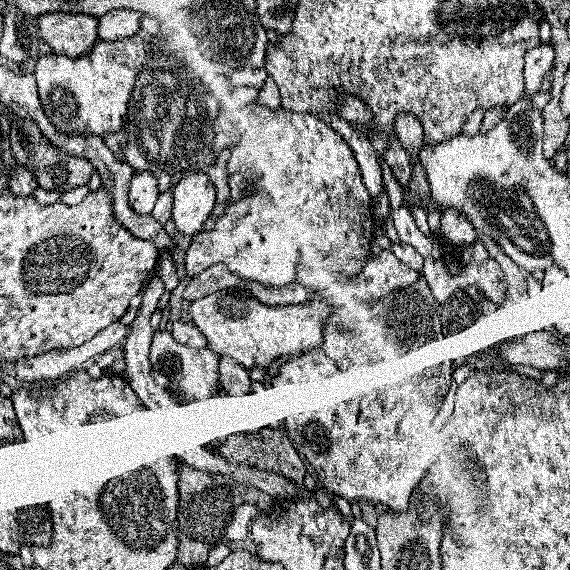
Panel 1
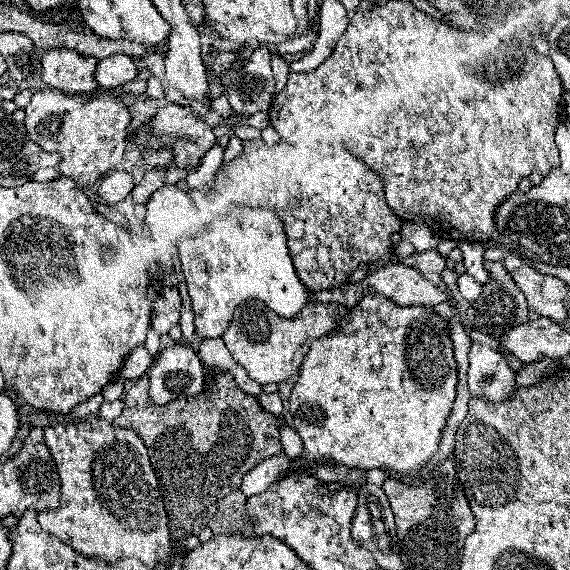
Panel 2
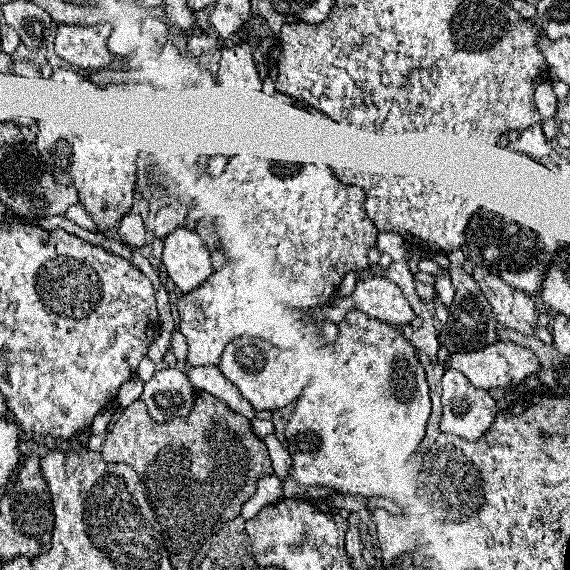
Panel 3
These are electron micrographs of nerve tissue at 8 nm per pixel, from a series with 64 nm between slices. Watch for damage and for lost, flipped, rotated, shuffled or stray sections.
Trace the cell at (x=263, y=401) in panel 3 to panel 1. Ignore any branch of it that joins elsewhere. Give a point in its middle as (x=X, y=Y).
(x=245, y=329)

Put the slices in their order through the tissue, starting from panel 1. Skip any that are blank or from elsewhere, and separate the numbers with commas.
1, 2, 3

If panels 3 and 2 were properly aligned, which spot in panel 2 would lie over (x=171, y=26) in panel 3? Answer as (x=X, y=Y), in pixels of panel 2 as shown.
(x=176, y=83)

